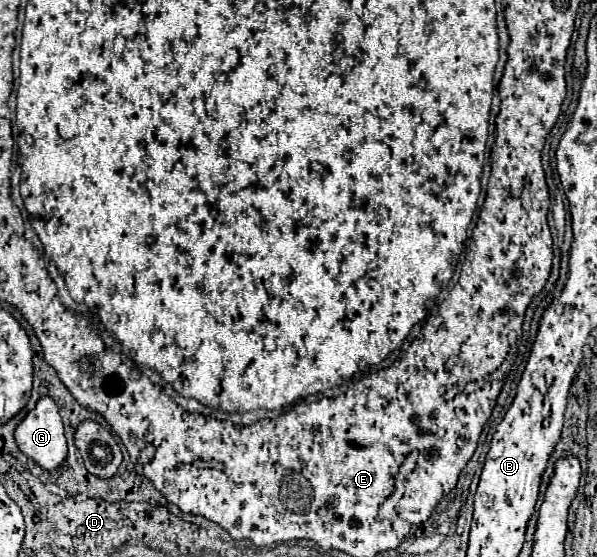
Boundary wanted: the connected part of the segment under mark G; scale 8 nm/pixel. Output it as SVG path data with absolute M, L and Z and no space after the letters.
M50 397L38 399L36 407L16 429L18 449L34 459L42 469L56 469L66 459L64 423L56 403Z

